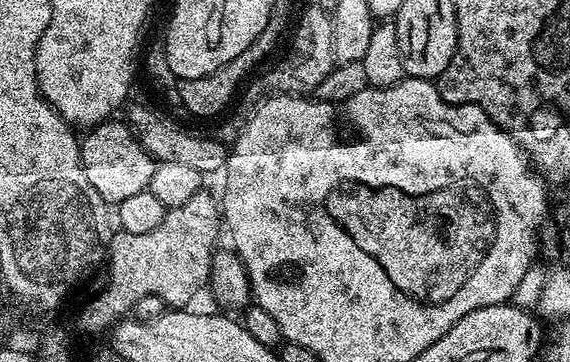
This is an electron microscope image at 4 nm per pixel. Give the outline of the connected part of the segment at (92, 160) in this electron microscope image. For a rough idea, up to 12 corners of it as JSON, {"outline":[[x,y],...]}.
{"outline":[[125,122],[87,130],[88,185],[107,205],[149,188],[156,160]]}

